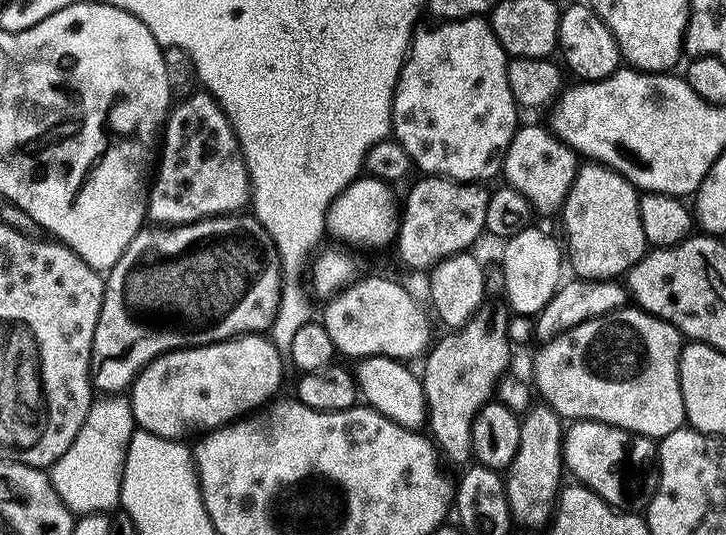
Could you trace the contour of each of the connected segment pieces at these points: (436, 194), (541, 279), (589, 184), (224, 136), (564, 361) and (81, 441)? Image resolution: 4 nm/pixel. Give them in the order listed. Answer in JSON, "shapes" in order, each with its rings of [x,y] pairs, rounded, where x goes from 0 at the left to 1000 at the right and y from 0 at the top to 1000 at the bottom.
{"shapes":[[[[585,327],[554,374],[554,402],[550,406],[551,432],[544,447],[543,469],[562,501],[594,505],[605,486],[643,471],[650,454],[668,439],[669,385],[675,364],[671,350],[635,344],[631,336],[616,336],[613,329]]],[[[742,422],[719,430],[693,450],[694,480],[689,501],[694,507],[694,546],[700,551],[698,574],[716,591],[737,593],[758,564],[774,529],[771,486],[774,493],[774,456]]],[[[804,303],[793,316],[793,331],[785,348],[785,363],[780,363],[780,378],[774,391],[774,406],[777,404],[777,434],[782,439],[782,456],[780,449],[780,486],[788,492],[788,501],[795,518],[802,523],[846,523],[858,518],[882,484],[887,480],[887,473],[894,469],[894,456],[890,452],[890,437],[884,437],[884,407],[879,407],[879,378],[883,361],[872,344],[857,325],[851,325],[844,314],[836,314],[832,307],[820,303]]],[[[271,168],[233,207],[223,241],[218,305],[204,353],[201,404],[211,421],[266,419],[291,404],[331,400],[343,387],[347,342],[313,213],[293,179]]],[[[861,572],[851,578],[850,583],[842,583],[840,587],[835,587],[833,591],[825,591],[824,594],[813,594],[811,598],[804,598],[800,606],[791,609],[775,621],[774,624],[769,624],[763,634],[756,636],[753,639],[745,641],[742,645],[744,652],[738,658],[738,667],[733,673],[733,710],[731,716],[736,720],[738,716],[738,725],[744,731],[742,746],[748,750],[748,753],[755,755],[762,766],[775,781],[778,787],[787,789],[791,785],[822,785],[824,789],[829,789],[831,793],[844,793],[846,796],[851,796],[853,800],[861,800],[862,804],[868,804],[869,807],[877,807],[879,811],[884,811],[886,815],[897,815],[899,819],[908,819],[910,815],[916,815],[917,811],[928,811],[928,804],[934,804],[935,800],[944,798],[945,787],[942,781],[942,753],[939,751],[939,721],[937,720],[937,708],[934,707],[934,677],[937,675],[937,654],[939,649],[939,630],[933,613],[930,613],[926,606],[920,606],[916,598],[909,598],[904,591],[898,591],[894,583],[887,583],[883,576],[875,572]]],[[[149,736],[142,744],[128,746],[127,764],[118,774],[118,789],[113,789],[102,826],[96,826],[91,849],[81,852],[69,871],[69,895],[74,916],[80,931],[85,931],[87,942],[101,957],[101,963],[112,964],[129,957],[146,961],[164,948],[174,849],[179,834],[179,819],[189,800],[182,757],[169,738]]]]}

